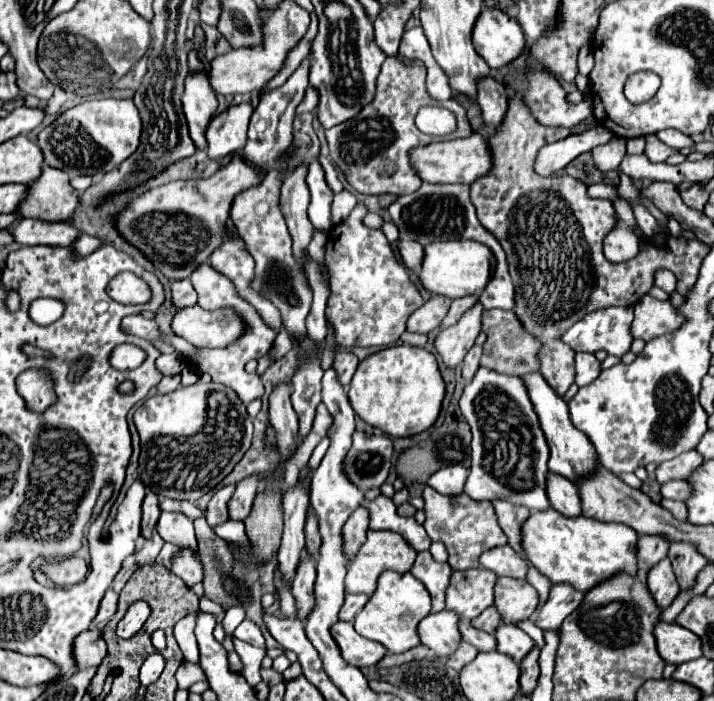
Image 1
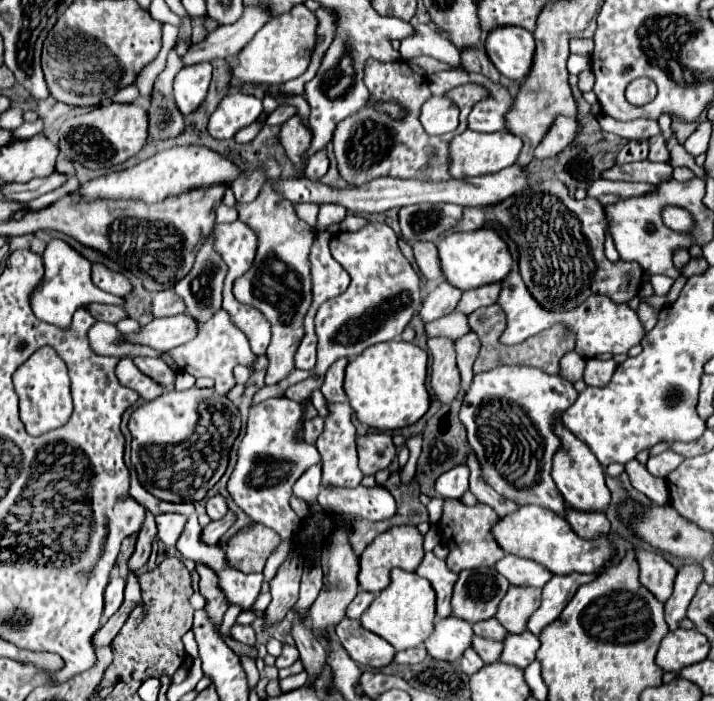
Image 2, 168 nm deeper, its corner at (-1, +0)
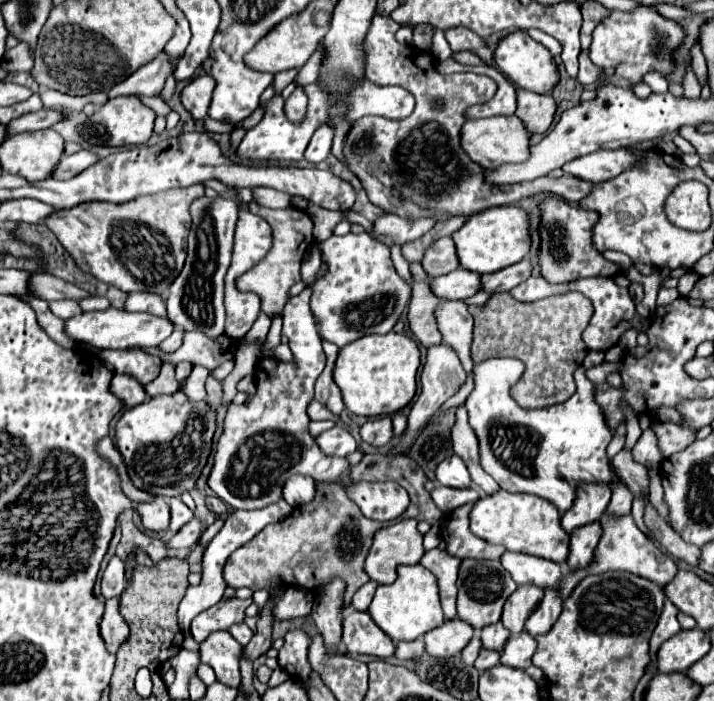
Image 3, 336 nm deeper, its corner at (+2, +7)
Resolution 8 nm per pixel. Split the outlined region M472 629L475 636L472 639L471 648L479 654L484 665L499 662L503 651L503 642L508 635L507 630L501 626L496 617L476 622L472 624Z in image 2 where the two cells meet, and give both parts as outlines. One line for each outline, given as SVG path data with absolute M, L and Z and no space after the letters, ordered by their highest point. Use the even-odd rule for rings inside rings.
M496 617L489 618L487 621L476 622L472 624L472 629L476 636L491 639L491 641L504 642L506 635L508 635L507 630L501 626Z
M475 635L472 639L471 648L479 654L484 665L495 664L495 662L500 661L503 651L503 642L491 641L491 639Z

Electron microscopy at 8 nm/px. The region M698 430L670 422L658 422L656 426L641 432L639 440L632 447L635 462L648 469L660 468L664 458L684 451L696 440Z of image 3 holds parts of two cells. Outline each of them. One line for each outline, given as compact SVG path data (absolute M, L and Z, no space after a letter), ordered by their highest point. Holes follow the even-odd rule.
M658 422L652 426L652 431L657 435L658 446L664 458L684 451L696 440L698 430L690 430L690 427L677 425L670 422Z
M652 428L641 432L639 440L632 447L631 454L634 461L647 467L647 470L653 467L660 468L664 457L658 446L657 435L654 434Z

